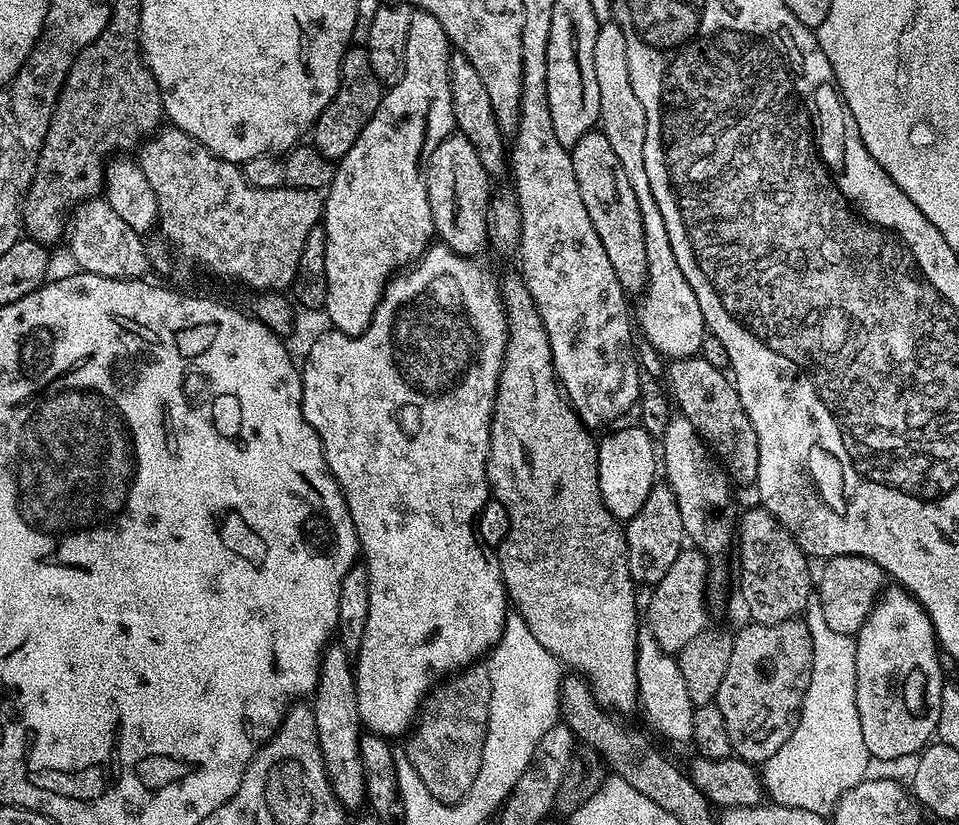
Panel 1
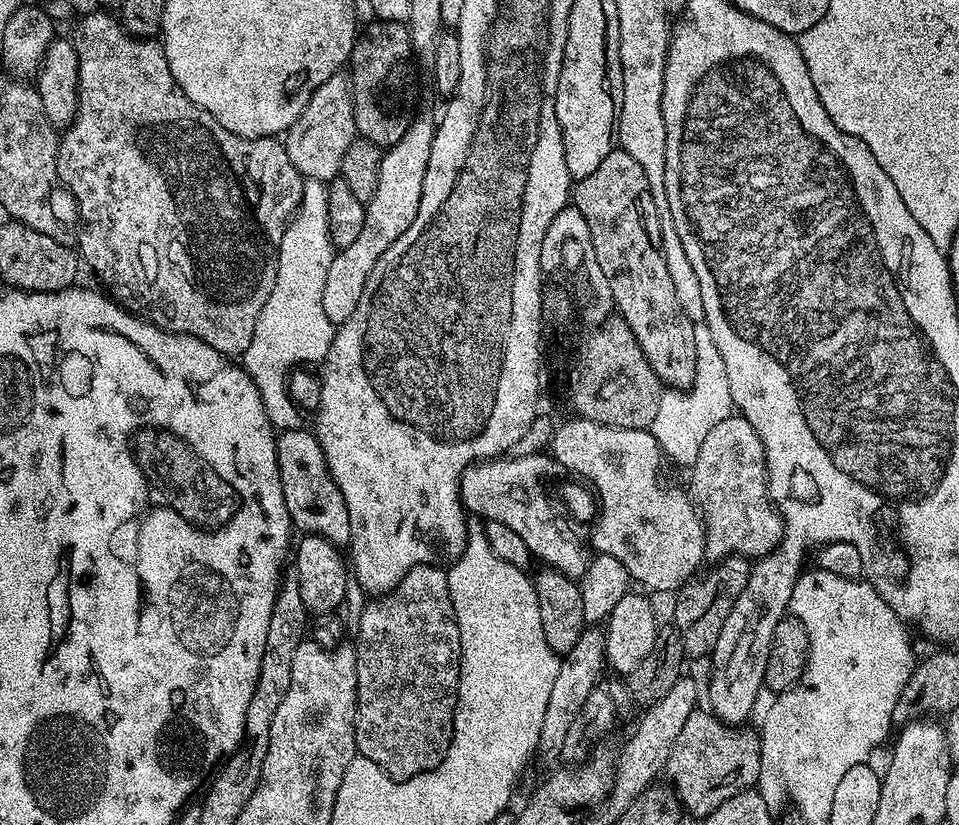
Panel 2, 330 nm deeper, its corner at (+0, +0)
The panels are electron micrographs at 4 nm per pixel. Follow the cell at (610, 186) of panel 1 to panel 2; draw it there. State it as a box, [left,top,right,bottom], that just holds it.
[570,150,698,390]

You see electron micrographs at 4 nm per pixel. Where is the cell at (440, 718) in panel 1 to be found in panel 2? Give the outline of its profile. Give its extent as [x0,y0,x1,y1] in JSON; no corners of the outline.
[356,564,460,780]

